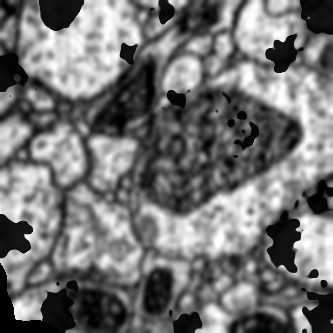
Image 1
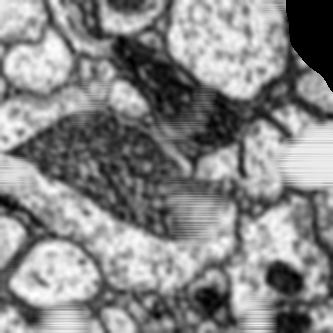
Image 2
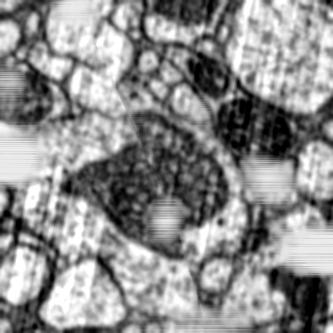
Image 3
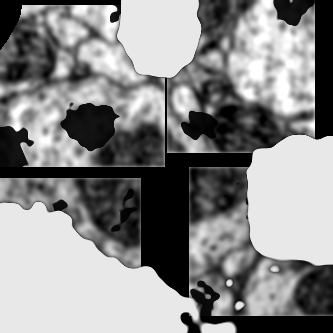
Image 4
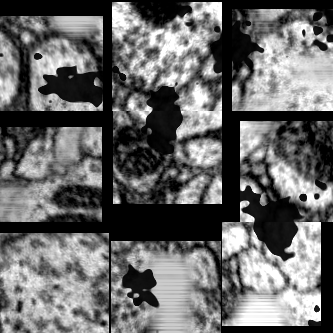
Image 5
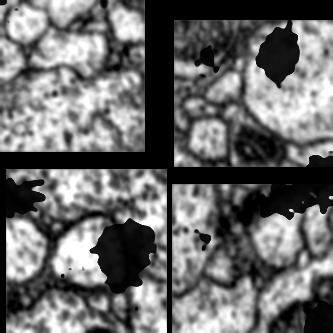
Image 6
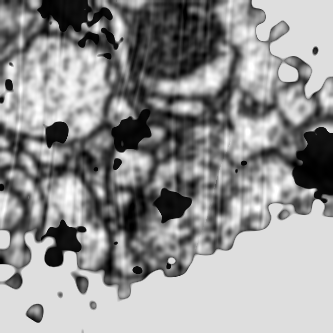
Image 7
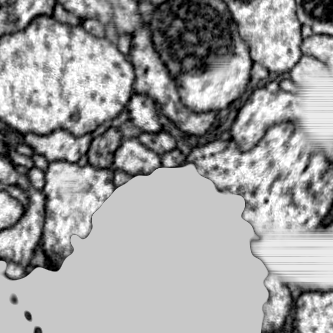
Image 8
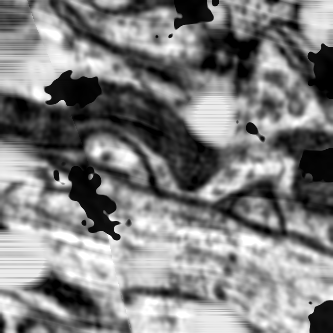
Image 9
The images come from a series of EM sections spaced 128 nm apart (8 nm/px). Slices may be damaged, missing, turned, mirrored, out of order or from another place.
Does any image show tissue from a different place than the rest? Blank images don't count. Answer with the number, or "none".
9

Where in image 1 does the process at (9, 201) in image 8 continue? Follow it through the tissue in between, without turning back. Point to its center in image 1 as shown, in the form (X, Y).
(61, 147)

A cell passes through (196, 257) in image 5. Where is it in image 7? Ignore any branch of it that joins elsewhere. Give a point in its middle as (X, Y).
(129, 168)

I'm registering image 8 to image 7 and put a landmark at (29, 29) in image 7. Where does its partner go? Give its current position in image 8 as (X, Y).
(30, 8)

